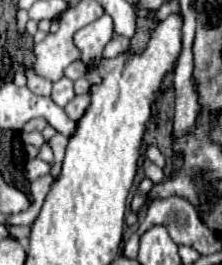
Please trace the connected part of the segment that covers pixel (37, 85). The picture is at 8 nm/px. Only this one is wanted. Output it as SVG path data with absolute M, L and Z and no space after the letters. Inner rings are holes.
M26 66L24 72L26 72L26 78L28 78L28 88L30 88L34 94L50 96L50 92L52 92L52 82L50 82L50 80L38 76L38 74L34 72L34 68L30 68L30 66Z

